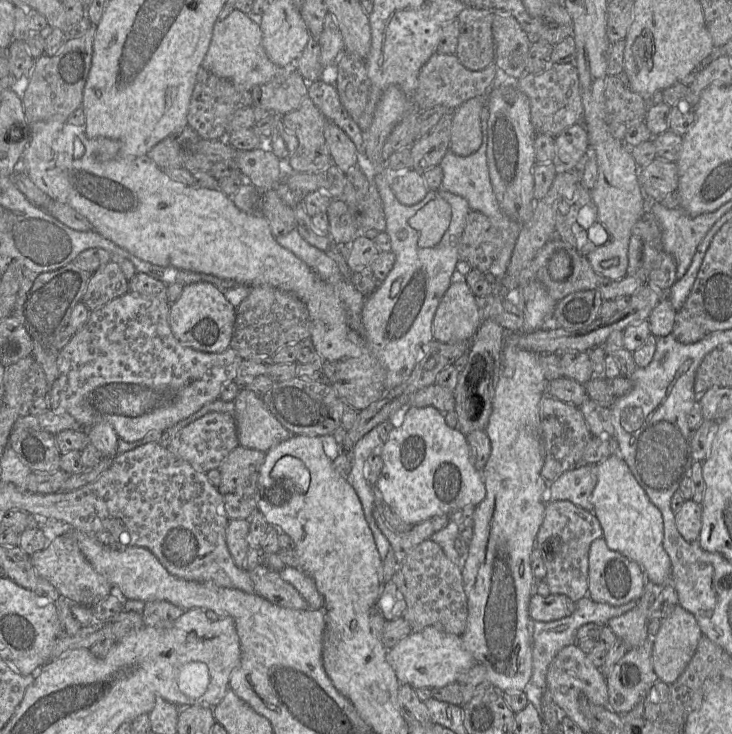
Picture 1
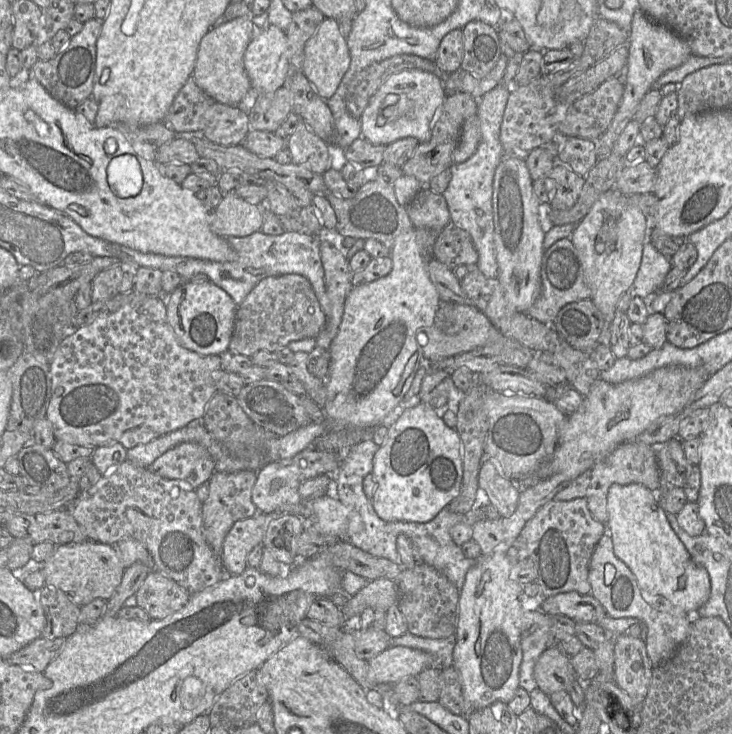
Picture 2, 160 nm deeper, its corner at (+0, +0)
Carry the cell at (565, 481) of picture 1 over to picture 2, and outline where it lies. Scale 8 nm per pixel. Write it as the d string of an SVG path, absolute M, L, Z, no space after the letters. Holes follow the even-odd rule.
M635 441L620 444L604 459L570 481L553 499L556 501L570 501L583 498L587 501L587 508L593 518L606 524L608 519L607 494L613 484L641 484L653 493L657 493L659 487L661 487L661 473L655 447Z

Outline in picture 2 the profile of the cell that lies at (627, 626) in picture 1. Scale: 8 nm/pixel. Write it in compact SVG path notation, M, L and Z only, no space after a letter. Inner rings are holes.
M625 633L615 636L614 640L614 681L632 698L635 705L641 706L648 692L653 668L646 652L645 642Z

